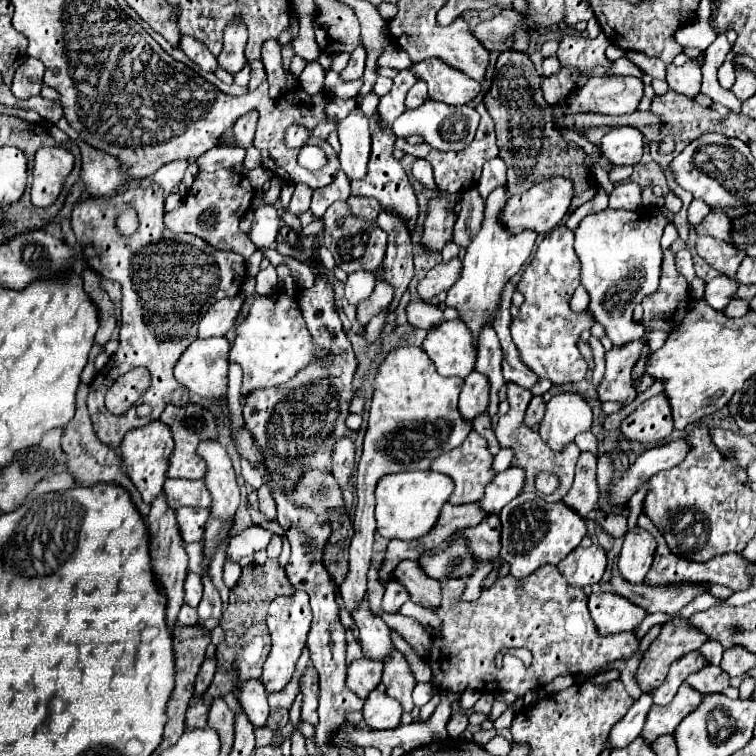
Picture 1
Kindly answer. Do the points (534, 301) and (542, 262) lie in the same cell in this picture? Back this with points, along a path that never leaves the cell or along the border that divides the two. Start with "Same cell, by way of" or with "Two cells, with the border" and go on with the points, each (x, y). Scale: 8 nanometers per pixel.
Same cell, by way of (535, 300)

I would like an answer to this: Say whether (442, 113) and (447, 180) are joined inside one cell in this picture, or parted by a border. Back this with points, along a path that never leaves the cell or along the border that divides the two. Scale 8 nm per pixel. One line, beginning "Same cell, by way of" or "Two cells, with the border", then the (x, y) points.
Two cells, with the border (425, 142), (431, 145), (431, 147), (444, 152), (466, 149), (467, 145), (474, 142), (480, 123), (480, 115), (475, 111), (475, 108)

